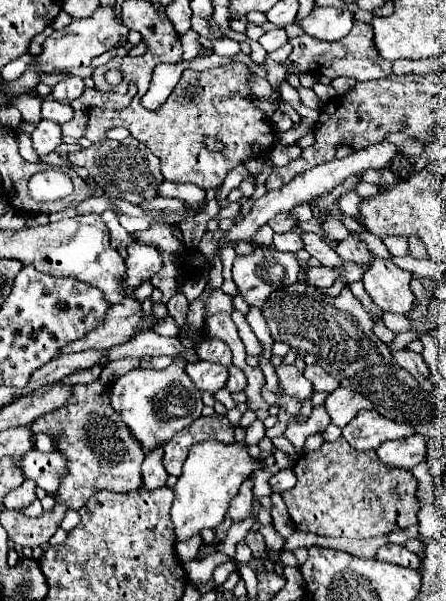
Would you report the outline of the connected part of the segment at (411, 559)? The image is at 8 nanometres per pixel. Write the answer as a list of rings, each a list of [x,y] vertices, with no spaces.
[[[387,544],[383,548],[377,550],[377,560],[383,560],[383,562],[391,562],[391,564],[397,564],[397,566],[407,566],[407,568],[421,568],[421,560],[417,554],[409,552],[405,546],[399,546],[399,544]]]

